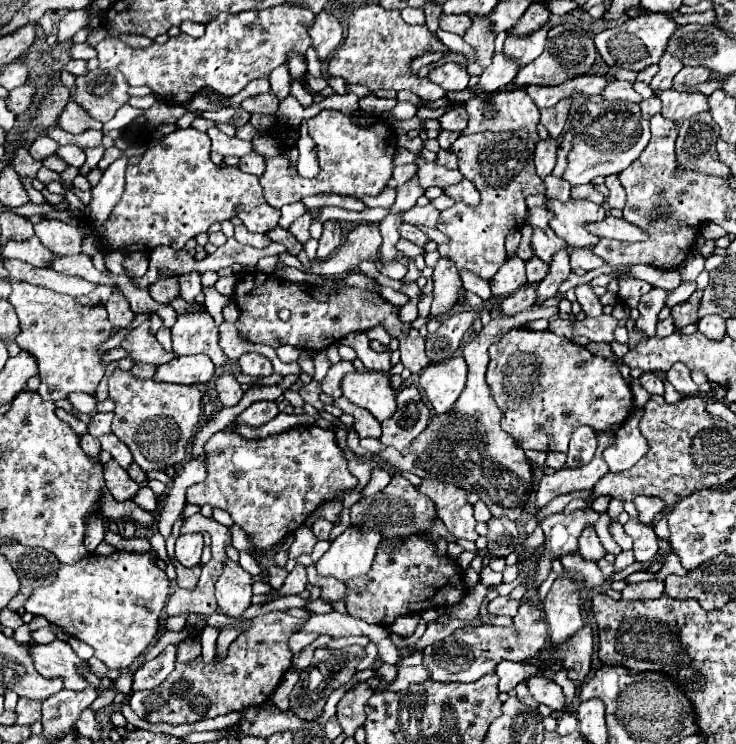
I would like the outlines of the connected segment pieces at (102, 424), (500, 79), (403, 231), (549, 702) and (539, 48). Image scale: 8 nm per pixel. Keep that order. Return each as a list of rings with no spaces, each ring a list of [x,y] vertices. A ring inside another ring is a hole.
[[[107,412],[107,414],[93,414],[91,422],[89,422],[89,434],[91,436],[103,436],[103,434],[109,434],[111,432],[111,420],[113,420],[113,414]]]
[[[501,52],[501,54],[495,54],[491,58],[491,64],[489,64],[489,68],[485,68],[479,84],[481,84],[481,88],[485,92],[495,92],[497,88],[513,82],[513,78],[517,76],[517,72],[519,72],[517,62],[511,60],[511,58],[507,58]]]
[[[407,222],[401,224],[399,236],[405,238],[405,240],[409,240],[409,242],[413,242],[413,244],[417,244],[417,246],[425,246],[425,242],[427,242],[427,236],[425,236],[417,226],[407,224]]]
[[[533,676],[527,680],[527,688],[539,704],[545,704],[555,712],[563,710],[563,690],[553,680],[543,676]]]
[[[545,24],[537,32],[529,34],[529,36],[521,36],[521,38],[509,34],[507,40],[505,40],[505,50],[503,52],[507,56],[515,58],[521,68],[527,66],[529,62],[533,62],[543,52],[543,46],[545,46],[549,28],[551,28],[551,24]]]

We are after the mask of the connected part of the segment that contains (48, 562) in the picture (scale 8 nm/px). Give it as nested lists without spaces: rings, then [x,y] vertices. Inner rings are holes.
[[[15,544],[15,546],[1,546],[1,552],[13,564],[13,570],[21,580],[19,594],[9,602],[11,610],[19,610],[35,588],[47,586],[57,578],[59,560],[57,556],[53,556],[43,548],[29,548],[23,544]]]

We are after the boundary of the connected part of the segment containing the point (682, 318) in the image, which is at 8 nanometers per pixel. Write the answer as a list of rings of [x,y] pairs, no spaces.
[[[695,290],[693,296],[691,296],[685,304],[677,304],[677,306],[671,310],[671,316],[673,316],[677,328],[683,328],[683,326],[693,324],[693,322],[697,320],[699,302],[701,302],[701,290]]]

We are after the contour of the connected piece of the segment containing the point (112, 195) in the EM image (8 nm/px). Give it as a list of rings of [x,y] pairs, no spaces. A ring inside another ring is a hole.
[[[127,156],[117,158],[105,172],[103,178],[99,180],[97,186],[91,188],[91,202],[87,204],[87,218],[91,224],[99,226],[103,224],[113,206],[119,202],[121,194],[123,194],[123,184],[125,184],[125,168],[127,168]]]

